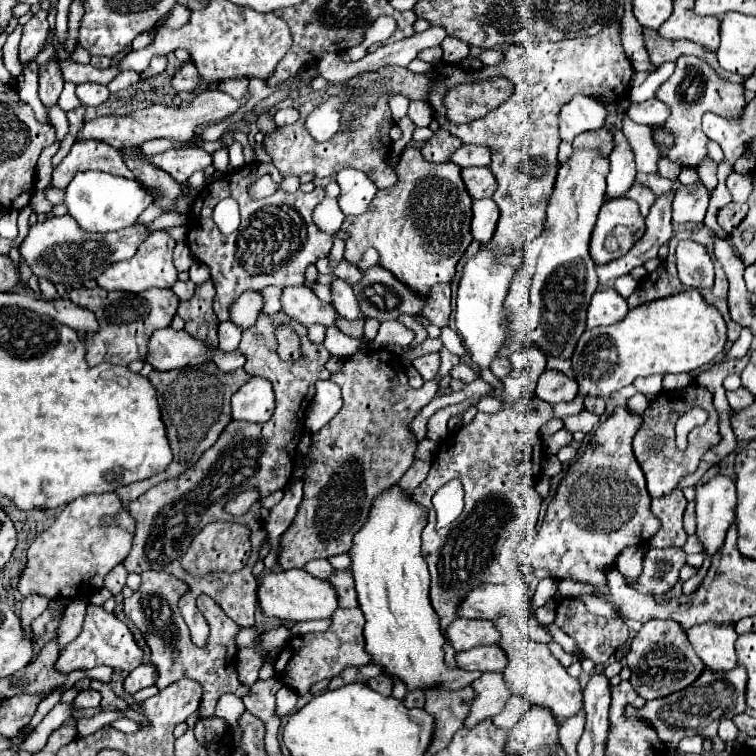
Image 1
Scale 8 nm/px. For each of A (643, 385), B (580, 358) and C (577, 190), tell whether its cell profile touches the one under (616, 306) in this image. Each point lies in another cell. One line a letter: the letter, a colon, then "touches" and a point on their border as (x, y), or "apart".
A: apart
B: touches (608, 324)
C: touches (587, 308)

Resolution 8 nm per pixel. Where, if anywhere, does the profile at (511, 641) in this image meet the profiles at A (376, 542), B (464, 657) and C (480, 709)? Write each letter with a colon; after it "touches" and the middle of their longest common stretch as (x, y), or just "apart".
A: apart
B: touches (506, 656)
C: touches (505, 684)

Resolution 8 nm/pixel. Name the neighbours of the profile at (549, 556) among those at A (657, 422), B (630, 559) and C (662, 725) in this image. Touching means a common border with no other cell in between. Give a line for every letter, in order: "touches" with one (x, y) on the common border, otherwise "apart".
A: touches (638, 461)
B: touches (623, 549)
C: apart

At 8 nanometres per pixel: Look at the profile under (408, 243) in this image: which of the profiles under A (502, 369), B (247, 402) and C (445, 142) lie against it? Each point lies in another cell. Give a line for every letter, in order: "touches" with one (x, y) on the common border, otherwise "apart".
A: apart
B: apart
C: touches (432, 161)

